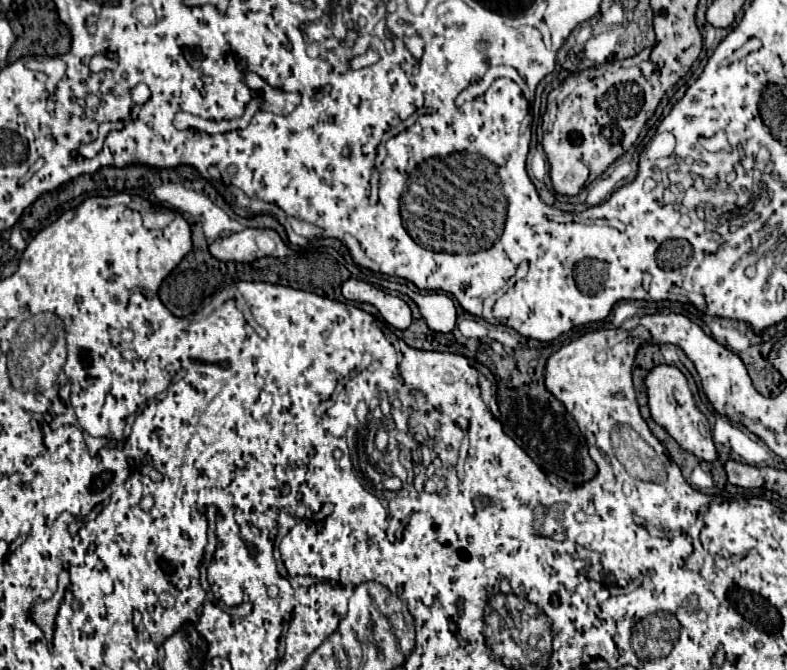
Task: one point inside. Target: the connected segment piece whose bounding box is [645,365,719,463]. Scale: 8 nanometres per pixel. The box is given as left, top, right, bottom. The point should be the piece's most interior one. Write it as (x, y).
(672, 405)

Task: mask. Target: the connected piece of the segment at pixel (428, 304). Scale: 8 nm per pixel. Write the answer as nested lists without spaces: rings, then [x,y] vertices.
[[[404,284],[404,293],[417,303],[431,331],[451,333],[455,329],[455,305],[445,293],[419,293]]]

